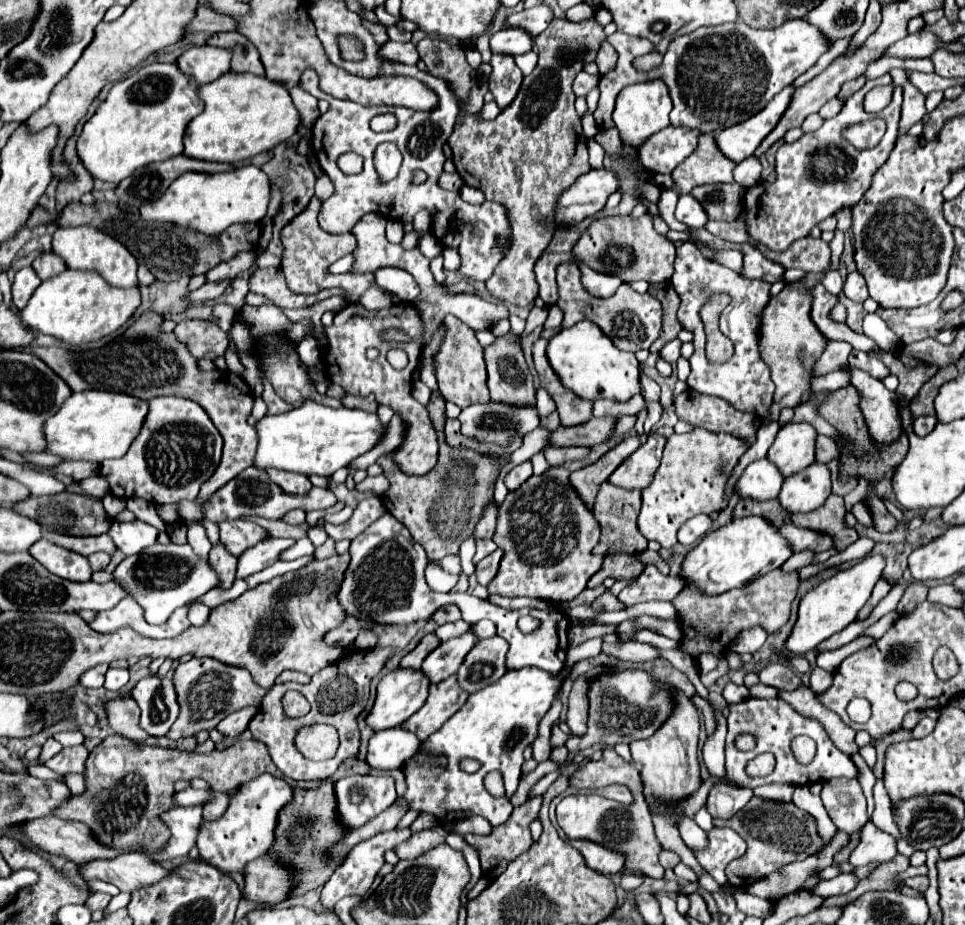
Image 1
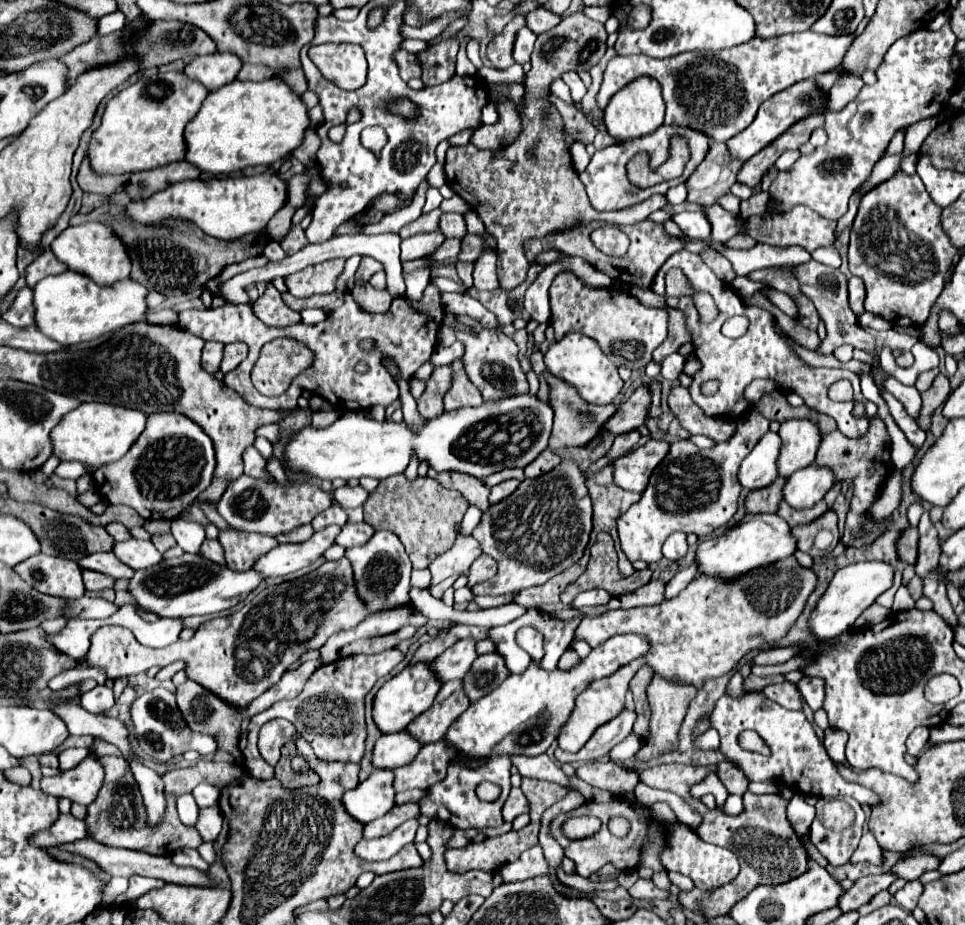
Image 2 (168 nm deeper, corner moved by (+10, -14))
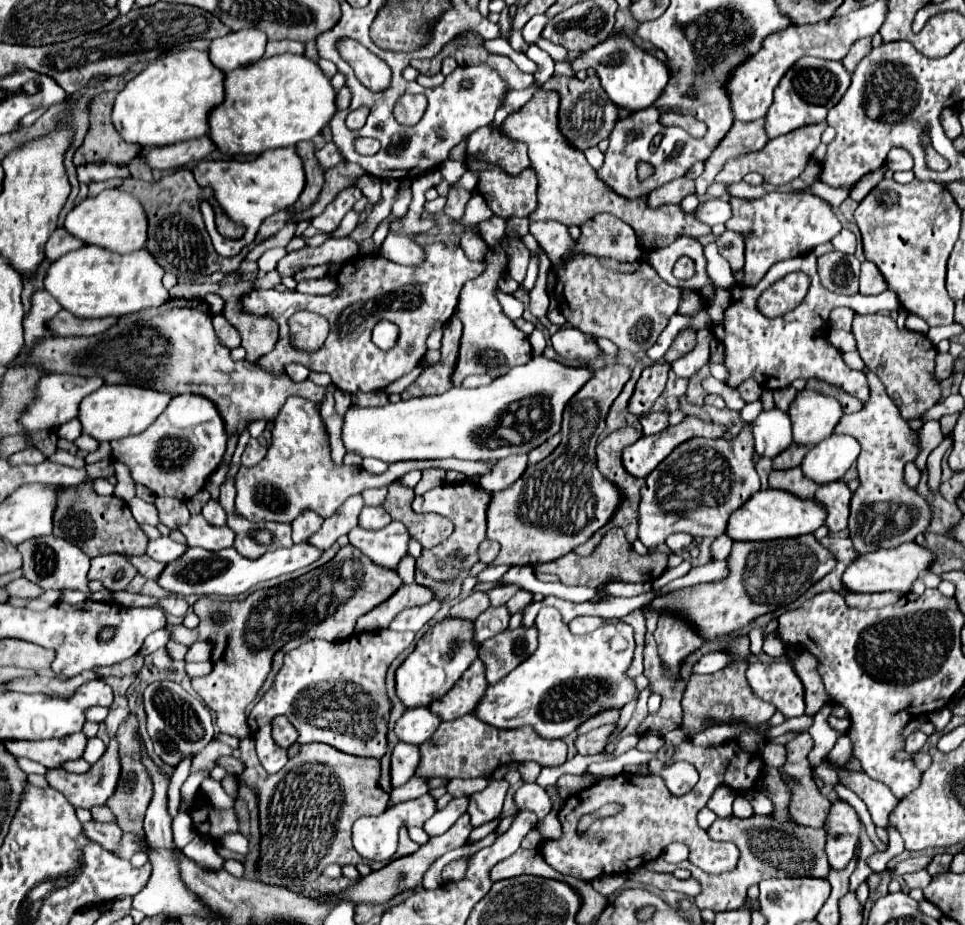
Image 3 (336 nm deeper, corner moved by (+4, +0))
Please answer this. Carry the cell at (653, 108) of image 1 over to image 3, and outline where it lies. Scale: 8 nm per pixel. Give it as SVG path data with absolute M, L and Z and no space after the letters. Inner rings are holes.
M623 31L613 33L607 37L607 41L595 45L593 49L583 51L581 55L567 61L573 71L581 71L581 67L593 67L603 83L605 93L609 99L619 107L627 111L639 111L655 103L655 99L661 95L669 81L669 69L659 61L655 55L641 49L633 39L629 39Z

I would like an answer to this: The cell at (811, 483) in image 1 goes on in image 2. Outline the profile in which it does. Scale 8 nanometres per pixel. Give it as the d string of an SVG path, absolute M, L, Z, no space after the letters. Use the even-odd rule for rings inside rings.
M809 465L801 471L795 471L785 487L783 487L783 499L793 509L809 509L817 501L825 497L825 493L833 487L835 477L827 467Z

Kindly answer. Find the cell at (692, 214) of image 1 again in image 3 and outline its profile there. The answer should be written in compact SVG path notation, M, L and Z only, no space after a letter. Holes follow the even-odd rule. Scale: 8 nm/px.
M709 199L703 201L695 213L699 221L713 227L717 223L725 223L727 219L731 219L731 205L727 199Z

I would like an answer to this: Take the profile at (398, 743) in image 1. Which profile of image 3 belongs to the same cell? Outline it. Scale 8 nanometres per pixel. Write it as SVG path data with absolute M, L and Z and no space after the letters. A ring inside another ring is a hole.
M429 707L407 709L403 717L397 721L395 733L405 743L421 745L427 739L431 739L431 735L437 731L439 725L441 725L441 719L435 713L431 713Z

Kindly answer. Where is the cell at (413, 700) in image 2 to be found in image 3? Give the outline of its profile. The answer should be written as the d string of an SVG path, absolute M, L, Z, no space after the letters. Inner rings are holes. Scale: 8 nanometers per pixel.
M445 617L433 625L415 645L415 651L397 669L397 695L405 707L431 705L443 697L467 671L467 667L479 657L479 645L473 639L473 623L467 619Z

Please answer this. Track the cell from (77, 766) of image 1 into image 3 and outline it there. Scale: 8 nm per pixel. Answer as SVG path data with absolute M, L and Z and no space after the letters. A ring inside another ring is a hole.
M113 737L105 755L91 765L87 773L69 773L65 769L49 769L47 781L53 789L63 793L73 807L91 809L95 805L105 805L111 793L115 793L115 785L119 783L119 745Z

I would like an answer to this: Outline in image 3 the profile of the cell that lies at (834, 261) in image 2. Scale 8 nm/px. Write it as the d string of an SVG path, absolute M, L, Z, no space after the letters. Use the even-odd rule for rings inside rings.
M841 229L841 233L839 233L831 243L833 243L833 247L835 247L837 251L847 253L847 255L853 255L853 253L855 253L855 245L857 245L855 235L853 235L849 229Z

